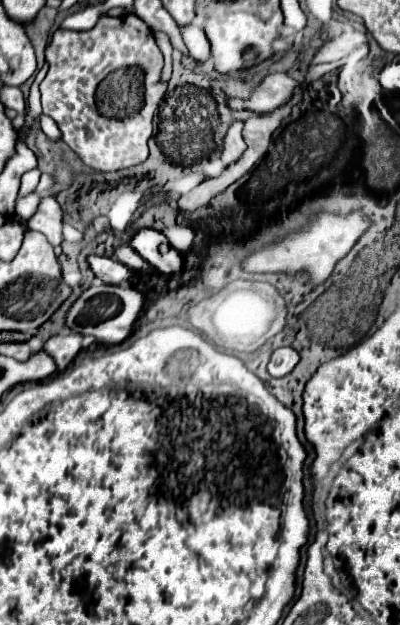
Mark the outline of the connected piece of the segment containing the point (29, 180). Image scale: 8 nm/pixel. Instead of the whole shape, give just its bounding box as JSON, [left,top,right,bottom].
[20,169,40,197]

